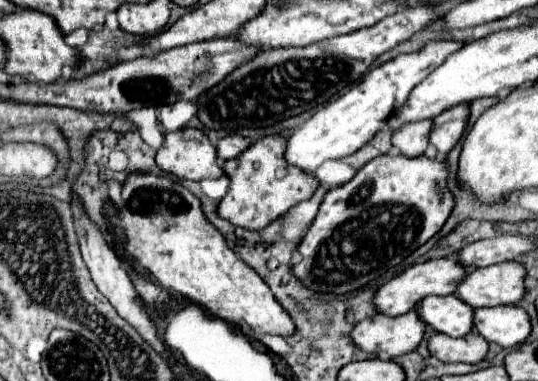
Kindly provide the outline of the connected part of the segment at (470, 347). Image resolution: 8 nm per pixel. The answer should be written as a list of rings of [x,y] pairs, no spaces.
[[[474,330],[462,338],[452,338],[438,332],[428,340],[428,350],[442,362],[478,364],[488,354],[488,342]]]

